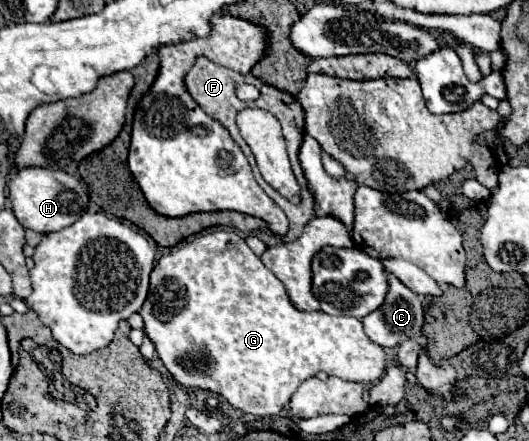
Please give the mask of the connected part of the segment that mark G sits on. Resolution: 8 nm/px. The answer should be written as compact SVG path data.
M224 228L204 230L204 234L198 234L192 242L186 242L178 248L172 248L170 254L166 254L158 260L158 264L154 266L154 270L150 274L150 292L148 292L148 298L146 298L140 314L144 318L144 334L154 342L154 348L158 352L160 360L164 362L166 370L172 374L172 378L180 386L198 388L198 390L206 390L210 394L218 394L220 398L228 400L230 406L234 406L236 410L242 410L242 412L254 414L254 416L262 416L262 418L278 416L280 410L288 404L294 390L304 380L314 378L318 372L326 372L328 376L336 376L336 378L342 378L342 380L348 380L348 382L360 382L360 384L372 384L372 382L380 380L380 376L386 372L386 352L378 344L370 342L370 338L364 334L362 322L358 318L330 316L330 314L324 314L324 312L302 312L302 310L294 308L288 294L286 294L284 284L248 248L244 238L240 238L232 230L224 230Z

